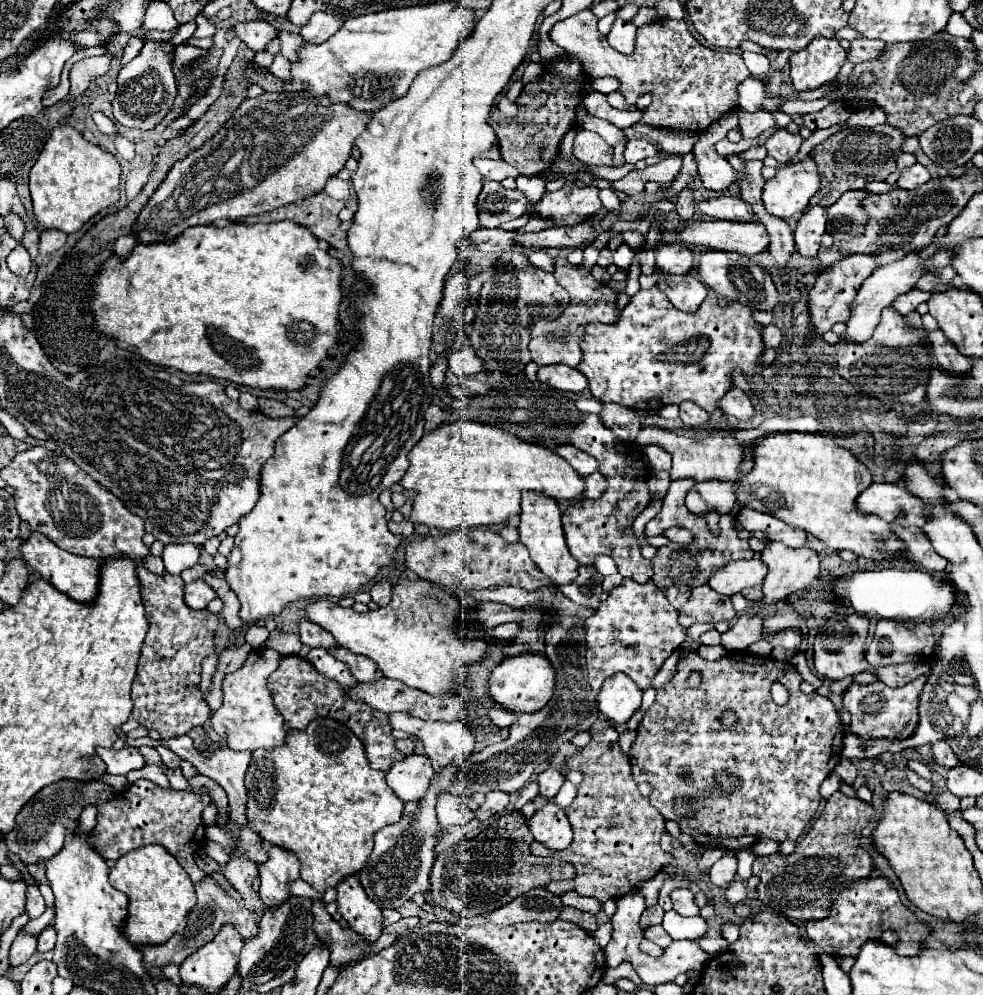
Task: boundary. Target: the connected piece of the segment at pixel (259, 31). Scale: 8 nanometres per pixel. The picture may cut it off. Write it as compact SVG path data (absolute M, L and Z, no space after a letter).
M251 21L251 23L237 23L235 25L237 37L253 51L265 51L271 39L279 35L279 31L269 25L267 21Z

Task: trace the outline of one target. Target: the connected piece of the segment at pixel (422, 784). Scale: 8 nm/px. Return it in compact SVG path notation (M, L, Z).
M411 753L411 755L405 755L401 761L395 761L391 765L391 769L387 771L387 783L401 801L415 801L417 803L427 793L427 787L429 787L433 775L435 775L435 769L433 769L431 759L425 755Z

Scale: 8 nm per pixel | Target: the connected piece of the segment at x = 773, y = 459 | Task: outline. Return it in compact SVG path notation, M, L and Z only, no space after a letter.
M769 433L767 437L759 439L759 447L755 447L755 469L751 475L743 475L743 479L739 479L739 501L751 509L777 517L795 529L811 533L833 551L849 549L855 555L867 557L871 561L893 559L907 551L905 543L897 539L887 521L879 519L877 515L863 515L857 509L857 497L871 483L873 477L869 469L851 451L833 443L831 437L817 433Z

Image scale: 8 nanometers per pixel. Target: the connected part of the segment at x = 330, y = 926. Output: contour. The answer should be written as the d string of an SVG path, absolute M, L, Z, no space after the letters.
M319 899L313 901L313 931L317 935L317 943L331 951L329 965L335 967L343 967L345 963L363 957L369 949L369 943L365 943L355 931L343 929L325 911L325 903Z

